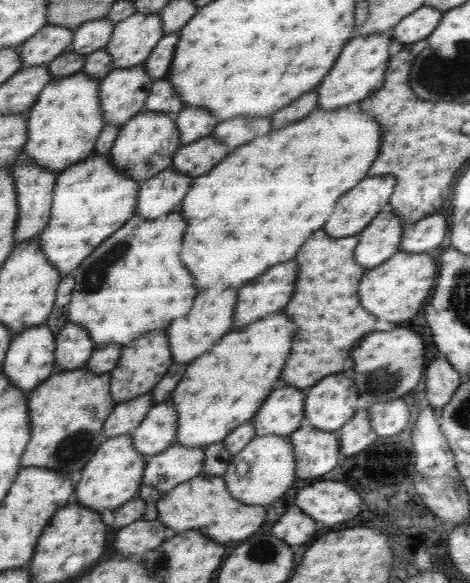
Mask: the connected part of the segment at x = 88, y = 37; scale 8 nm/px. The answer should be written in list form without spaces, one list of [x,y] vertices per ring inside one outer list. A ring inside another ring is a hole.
[[[106,16],[81,23],[73,30],[72,43],[68,49],[78,55],[90,55],[92,51],[104,49],[105,45],[110,42],[113,31],[114,23]]]

